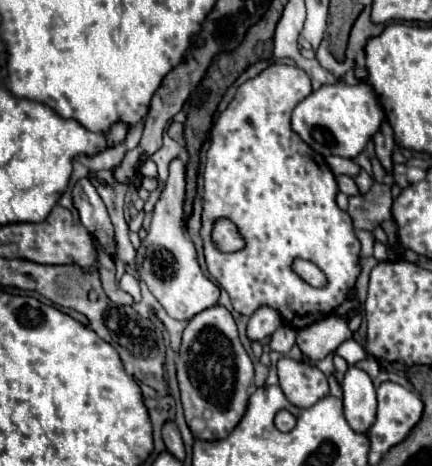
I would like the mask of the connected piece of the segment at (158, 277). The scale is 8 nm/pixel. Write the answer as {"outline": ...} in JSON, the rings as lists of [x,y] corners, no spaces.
{"outline":[[[175,159],[169,167],[169,179],[163,187],[161,199],[153,209],[149,233],[143,239],[147,247],[143,245],[137,255],[139,277],[147,283],[149,291],[173,319],[193,319],[197,313],[217,305],[219,299],[219,287],[203,275],[197,263],[195,247],[185,231],[183,197],[185,197],[185,163],[181,159]]]}

